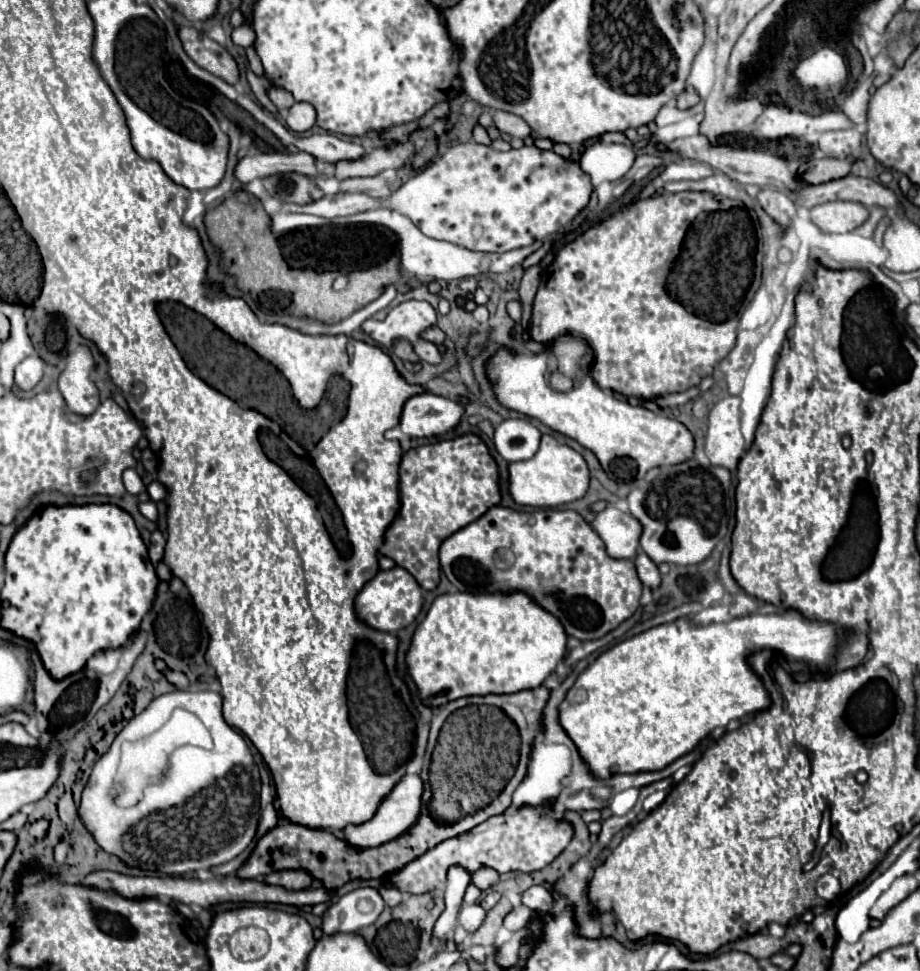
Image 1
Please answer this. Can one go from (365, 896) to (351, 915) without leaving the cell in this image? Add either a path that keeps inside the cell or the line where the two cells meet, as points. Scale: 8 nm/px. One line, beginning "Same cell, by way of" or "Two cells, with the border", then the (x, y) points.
Same cell, by way of (352, 901)

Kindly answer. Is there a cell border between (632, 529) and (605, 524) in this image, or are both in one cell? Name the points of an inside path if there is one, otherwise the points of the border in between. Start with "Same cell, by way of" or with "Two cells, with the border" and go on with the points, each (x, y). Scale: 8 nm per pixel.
Same cell, by way of (607, 528)

